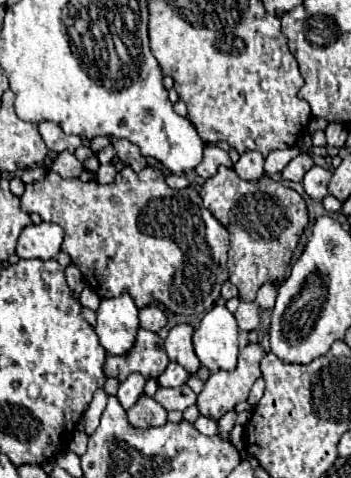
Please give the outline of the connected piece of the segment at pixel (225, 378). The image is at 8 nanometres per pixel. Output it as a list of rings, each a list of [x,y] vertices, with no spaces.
[[[249,343],[239,353],[239,363],[235,371],[217,371],[209,377],[203,391],[197,397],[197,407],[201,415],[221,419],[227,411],[247,399],[251,385],[261,377],[259,363],[265,357],[261,343]]]

